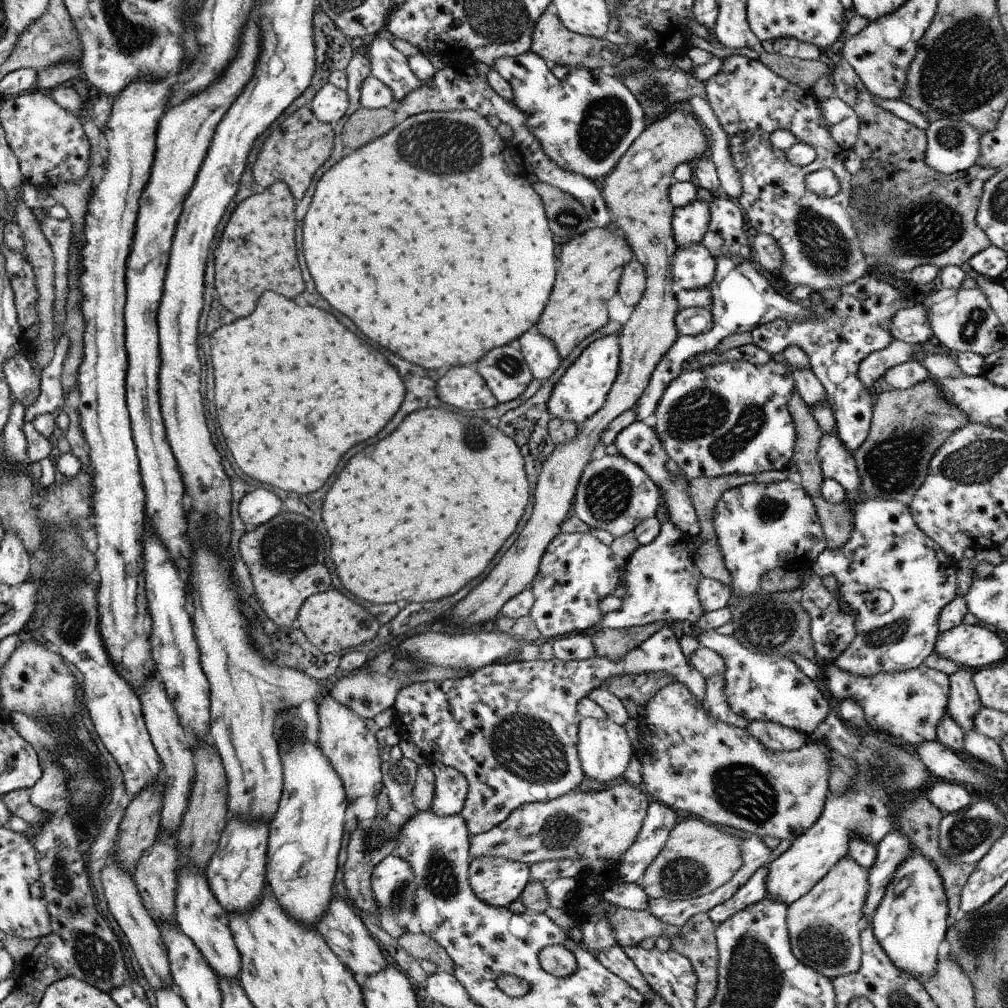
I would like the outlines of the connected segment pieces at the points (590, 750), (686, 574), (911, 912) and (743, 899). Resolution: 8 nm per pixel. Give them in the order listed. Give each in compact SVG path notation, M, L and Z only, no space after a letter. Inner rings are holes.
M584 717L583 722L580 723L579 751L581 764L588 778L594 778L598 782L608 782L624 776L634 758L634 747L627 729L613 720Z
M662 521L658 536L650 544L639 545L639 547L629 556L625 562L627 576L625 577L624 587L626 596L622 598L622 606L614 612L609 612L603 616L599 628L627 629L652 624L658 621L671 623L674 620L686 622L691 620L693 625L706 613L701 607L696 589L702 577L694 564L692 555L689 554L687 544L690 536L678 530L678 527L671 521Z
M920 850L910 853L893 872L893 879L886 887L884 898L875 910L870 926L876 940L888 953L892 962L923 984L924 979L934 976L938 962L938 945L946 937L949 922L949 906L939 870Z
M767 865L760 867L744 886L741 886L734 896L731 896L722 904L716 905L709 910L708 916L716 923L723 923L737 912L743 911L746 907L760 902L766 898L767 890L765 880L767 877Z

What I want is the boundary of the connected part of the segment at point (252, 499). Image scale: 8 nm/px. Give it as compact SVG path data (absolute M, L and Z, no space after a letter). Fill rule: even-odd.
M261 488L246 492L239 506L240 518L250 529L278 516L282 510L282 500L274 492Z

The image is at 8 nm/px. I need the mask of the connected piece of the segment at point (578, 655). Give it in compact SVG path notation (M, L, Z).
M572 633L556 638L553 643L553 655L564 662L583 661L595 656L595 648L590 633Z

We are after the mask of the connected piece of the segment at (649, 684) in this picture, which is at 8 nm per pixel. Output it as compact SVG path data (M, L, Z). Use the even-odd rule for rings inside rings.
M650 671L642 674L623 674L605 680L604 688L623 700L636 701L640 706L665 686L676 682L675 676L666 671Z

